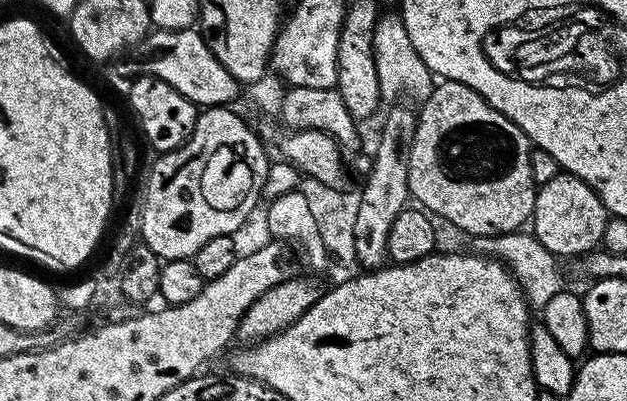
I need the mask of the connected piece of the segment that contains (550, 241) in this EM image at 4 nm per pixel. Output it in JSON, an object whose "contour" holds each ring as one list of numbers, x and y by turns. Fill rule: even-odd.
{"contour":[[562,174,538,187,531,217,531,232,553,256,581,258,600,245,603,226,607,226,610,215,599,194,586,180,580,180,572,174]]}

